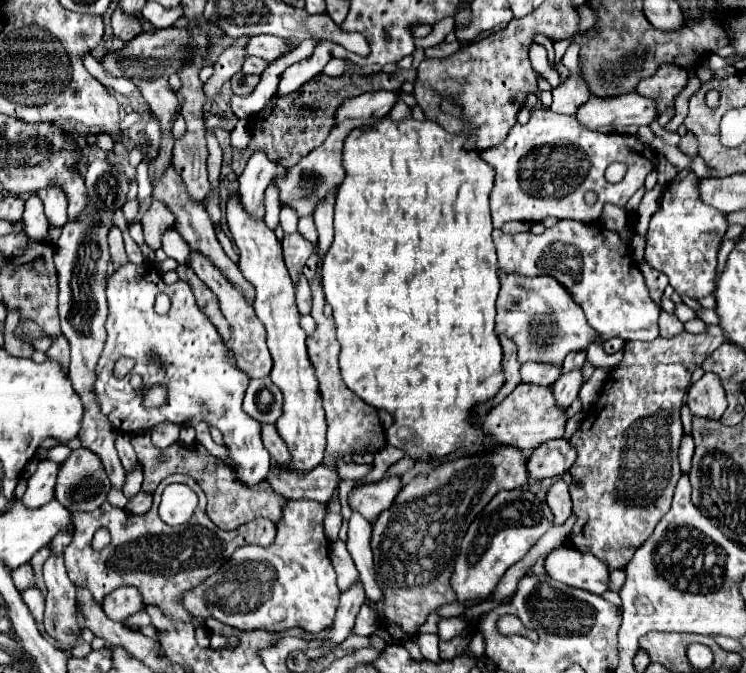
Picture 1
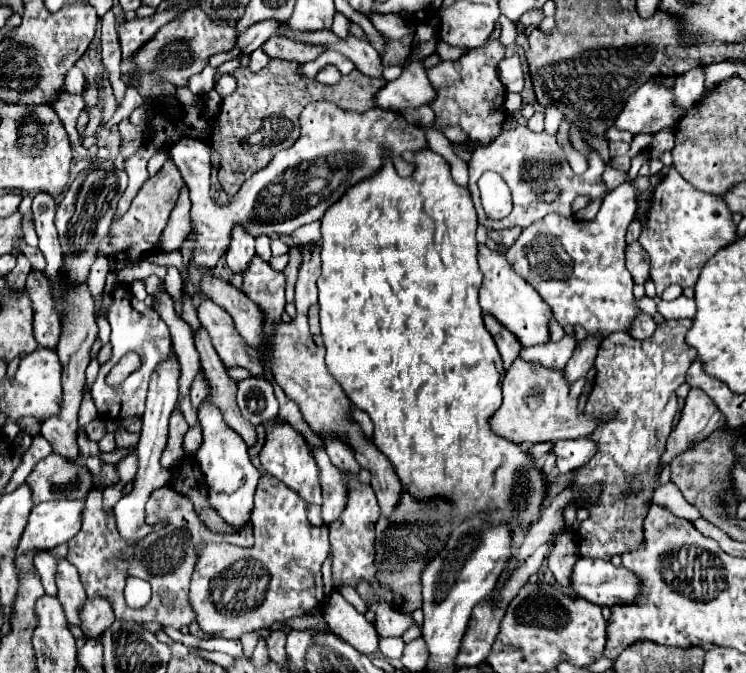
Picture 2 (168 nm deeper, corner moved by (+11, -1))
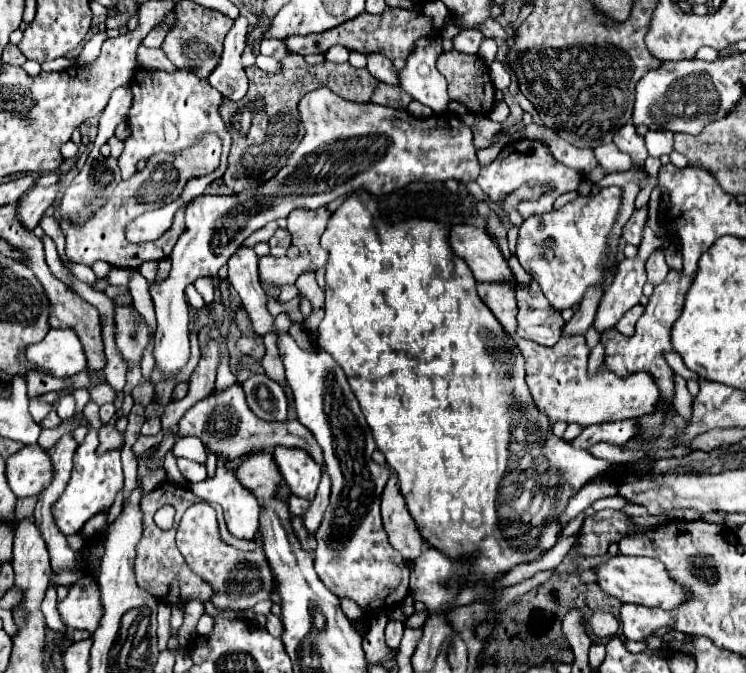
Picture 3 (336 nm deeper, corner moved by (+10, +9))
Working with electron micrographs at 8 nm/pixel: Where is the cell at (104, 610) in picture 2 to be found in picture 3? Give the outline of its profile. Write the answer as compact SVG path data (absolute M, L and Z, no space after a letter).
M91 576L81 578L77 586L69 588L69 594L63 602L57 604L61 620L65 626L73 630L89 630L97 628L101 620L101 600L97 594L97 582Z

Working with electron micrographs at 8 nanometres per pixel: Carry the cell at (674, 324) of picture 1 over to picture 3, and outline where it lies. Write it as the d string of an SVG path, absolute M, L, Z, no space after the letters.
M637 304L637 306L633 306L617 324L615 324L615 330L619 330L621 334L625 334L625 336L629 336L629 334L633 334L633 330L635 330L635 322L637 322L637 318L643 314L643 306L641 304Z

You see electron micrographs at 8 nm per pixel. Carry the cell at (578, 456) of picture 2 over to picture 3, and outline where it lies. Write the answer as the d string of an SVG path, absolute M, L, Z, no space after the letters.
M633 418L633 420L619 420L619 422L605 422L605 424L589 426L571 444L575 448L583 448L583 450L589 450L597 442L609 442L609 444L623 446L631 438L637 436L637 432L639 432L639 428L637 428L639 424L637 422L639 420Z

